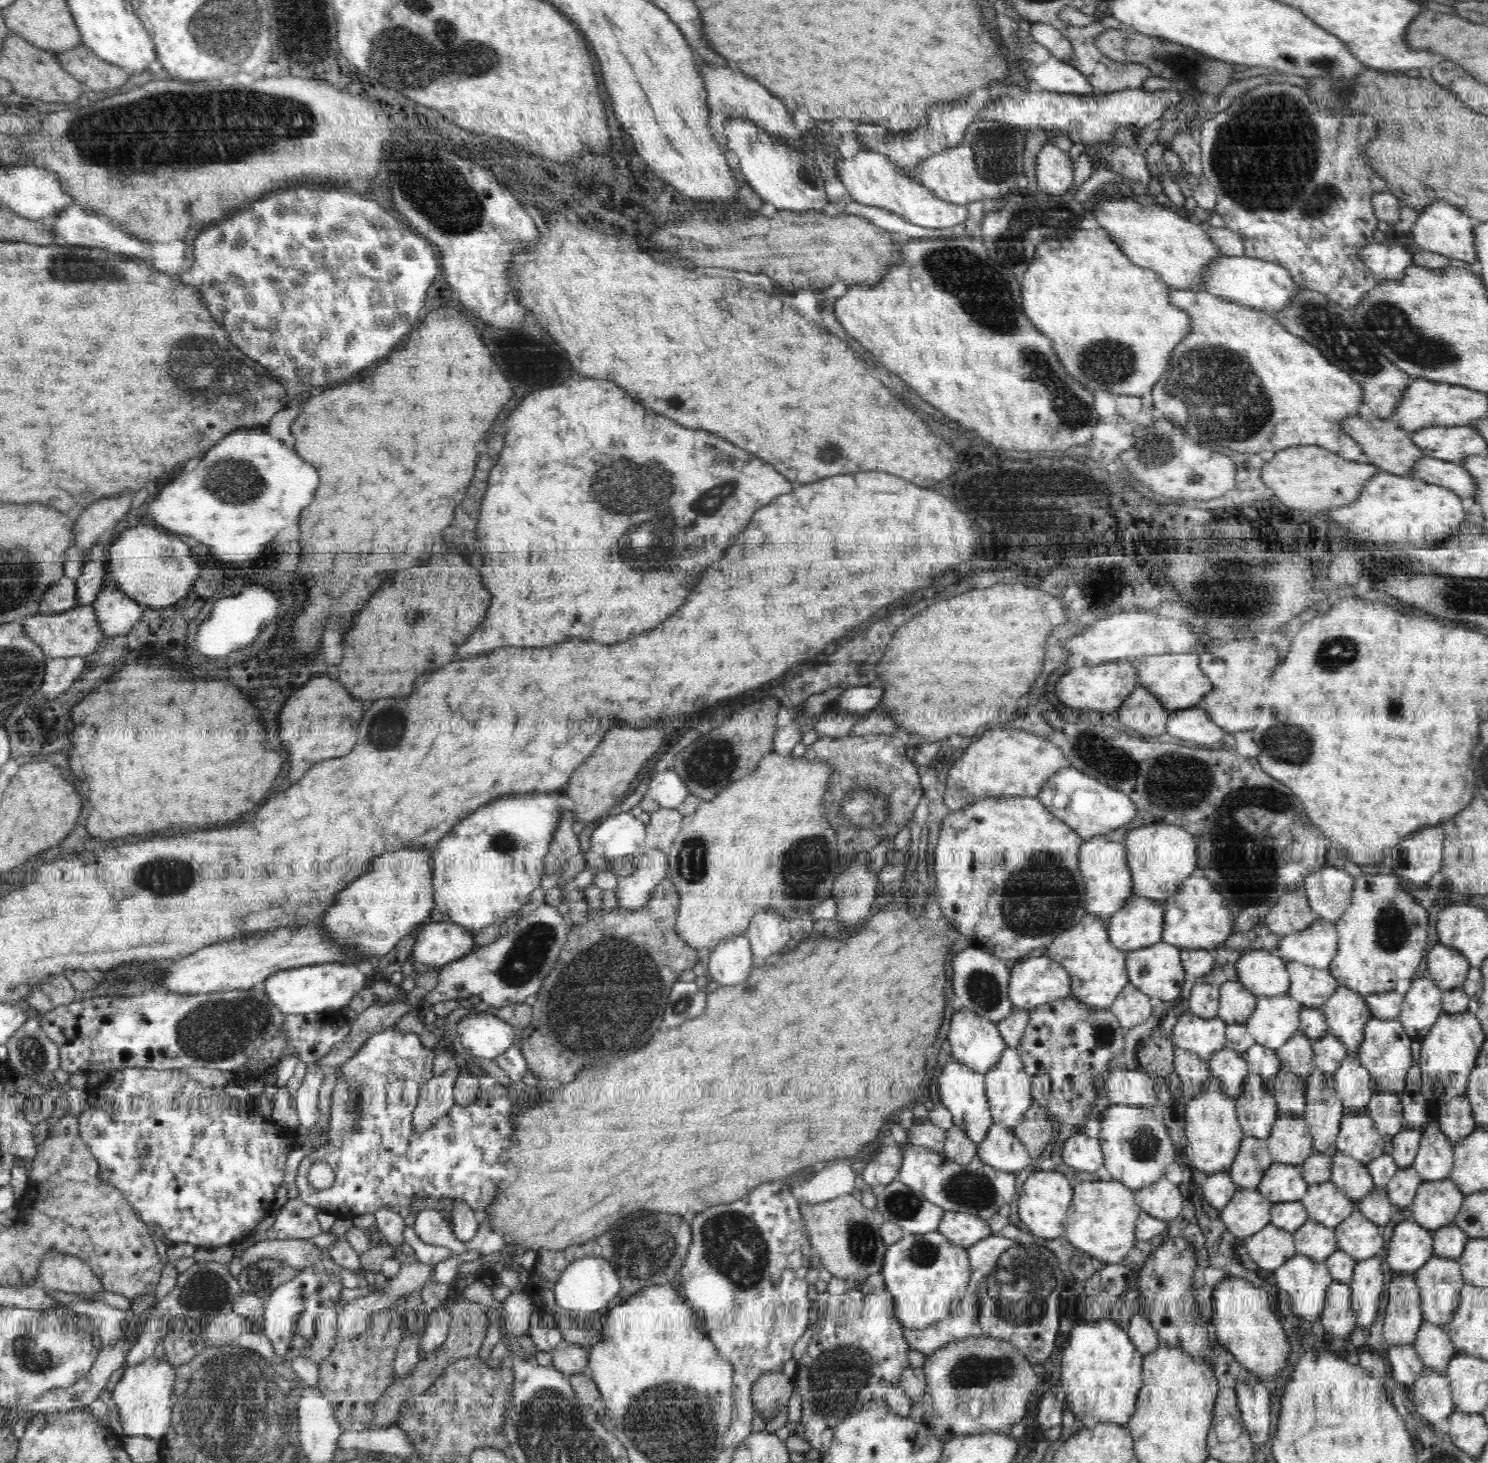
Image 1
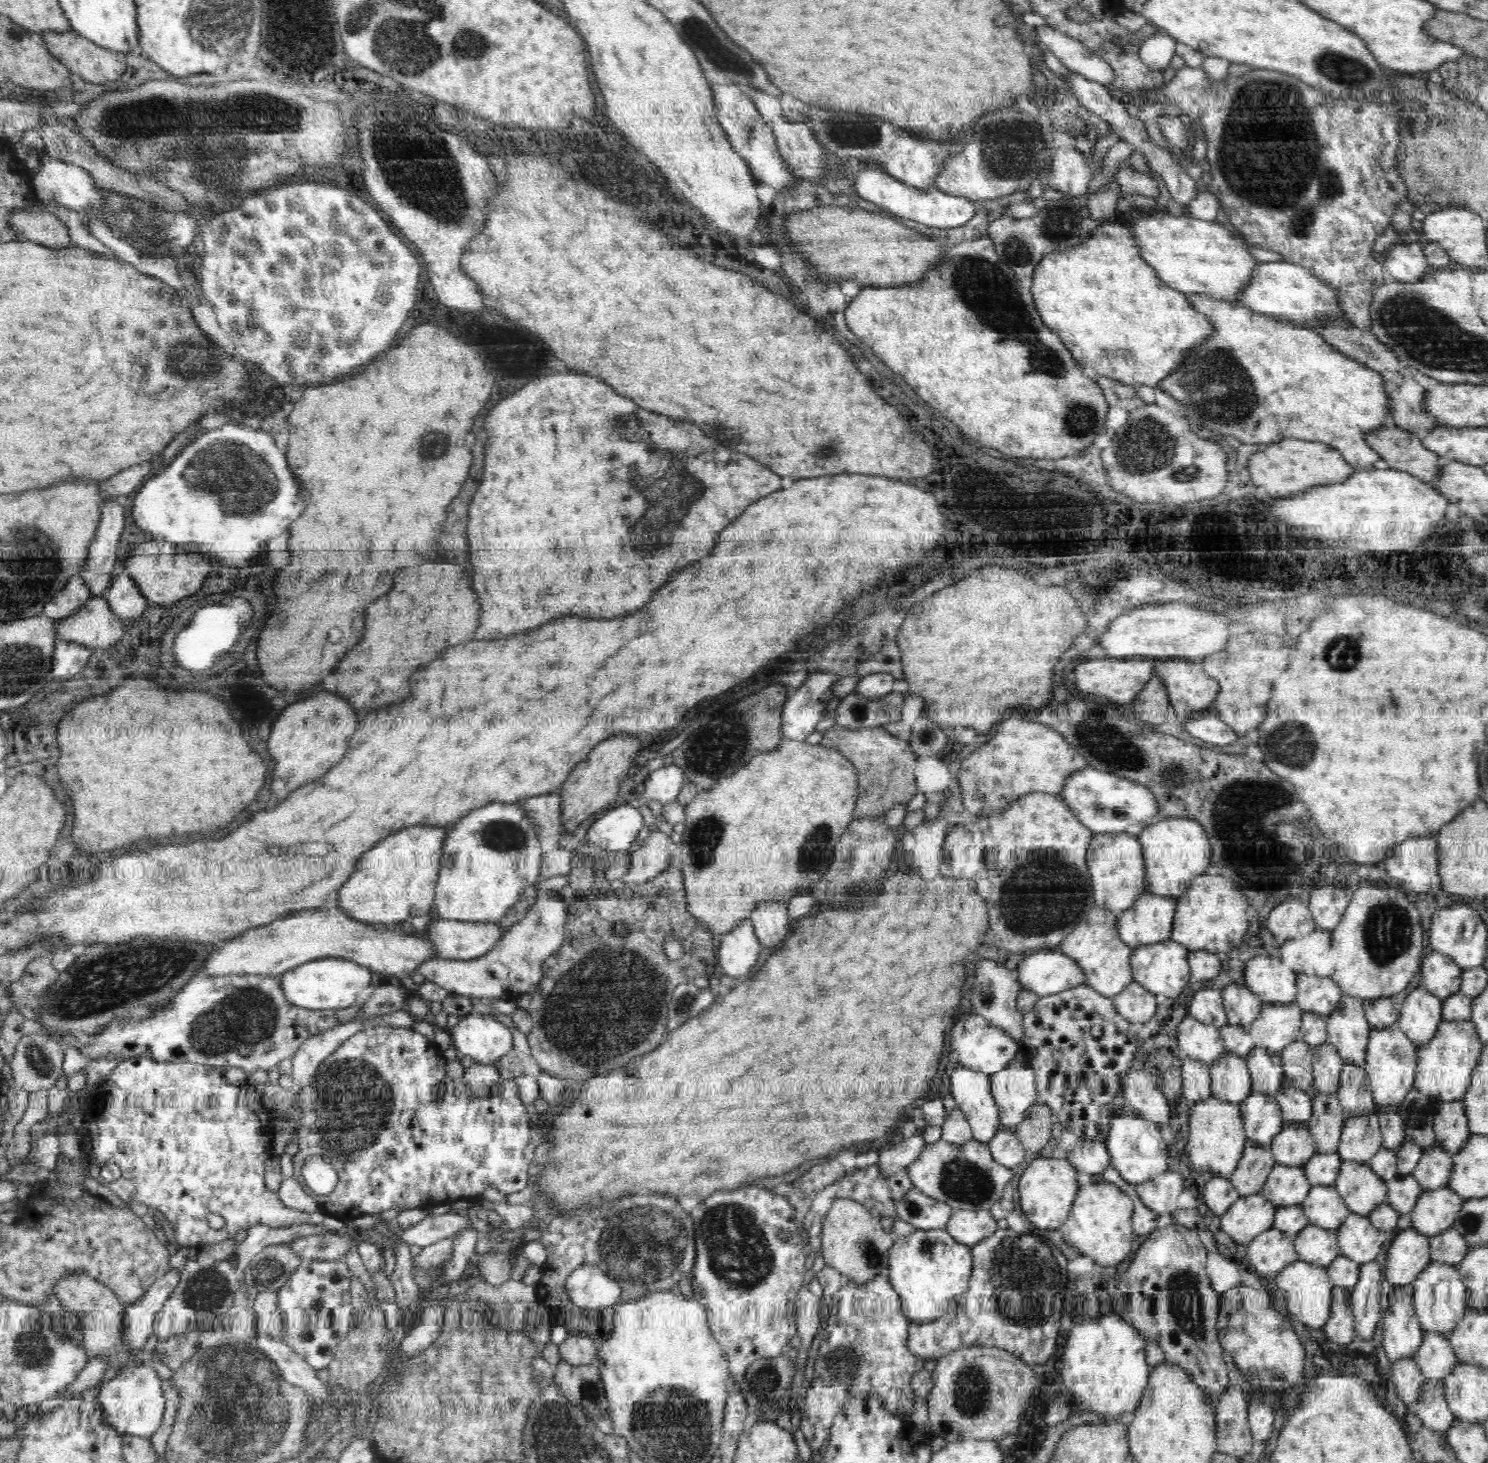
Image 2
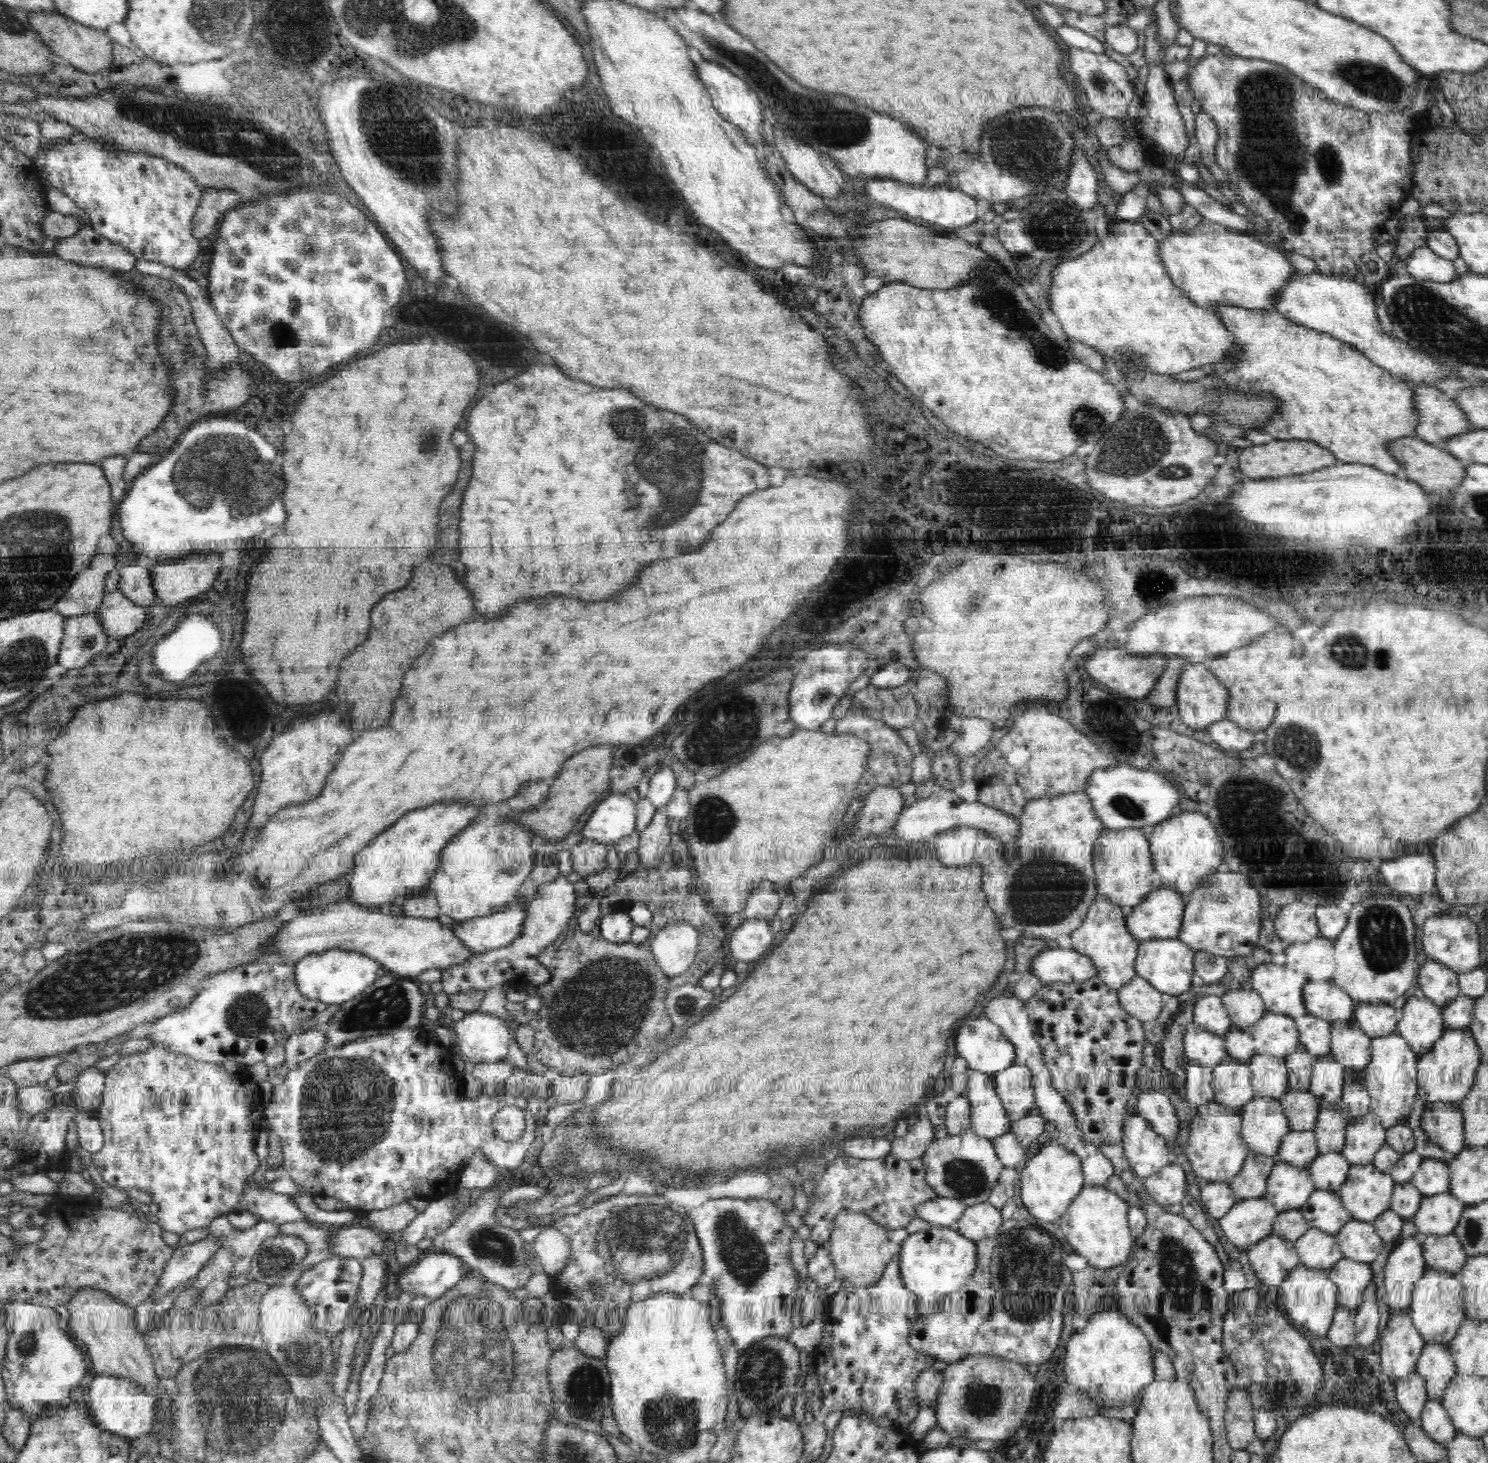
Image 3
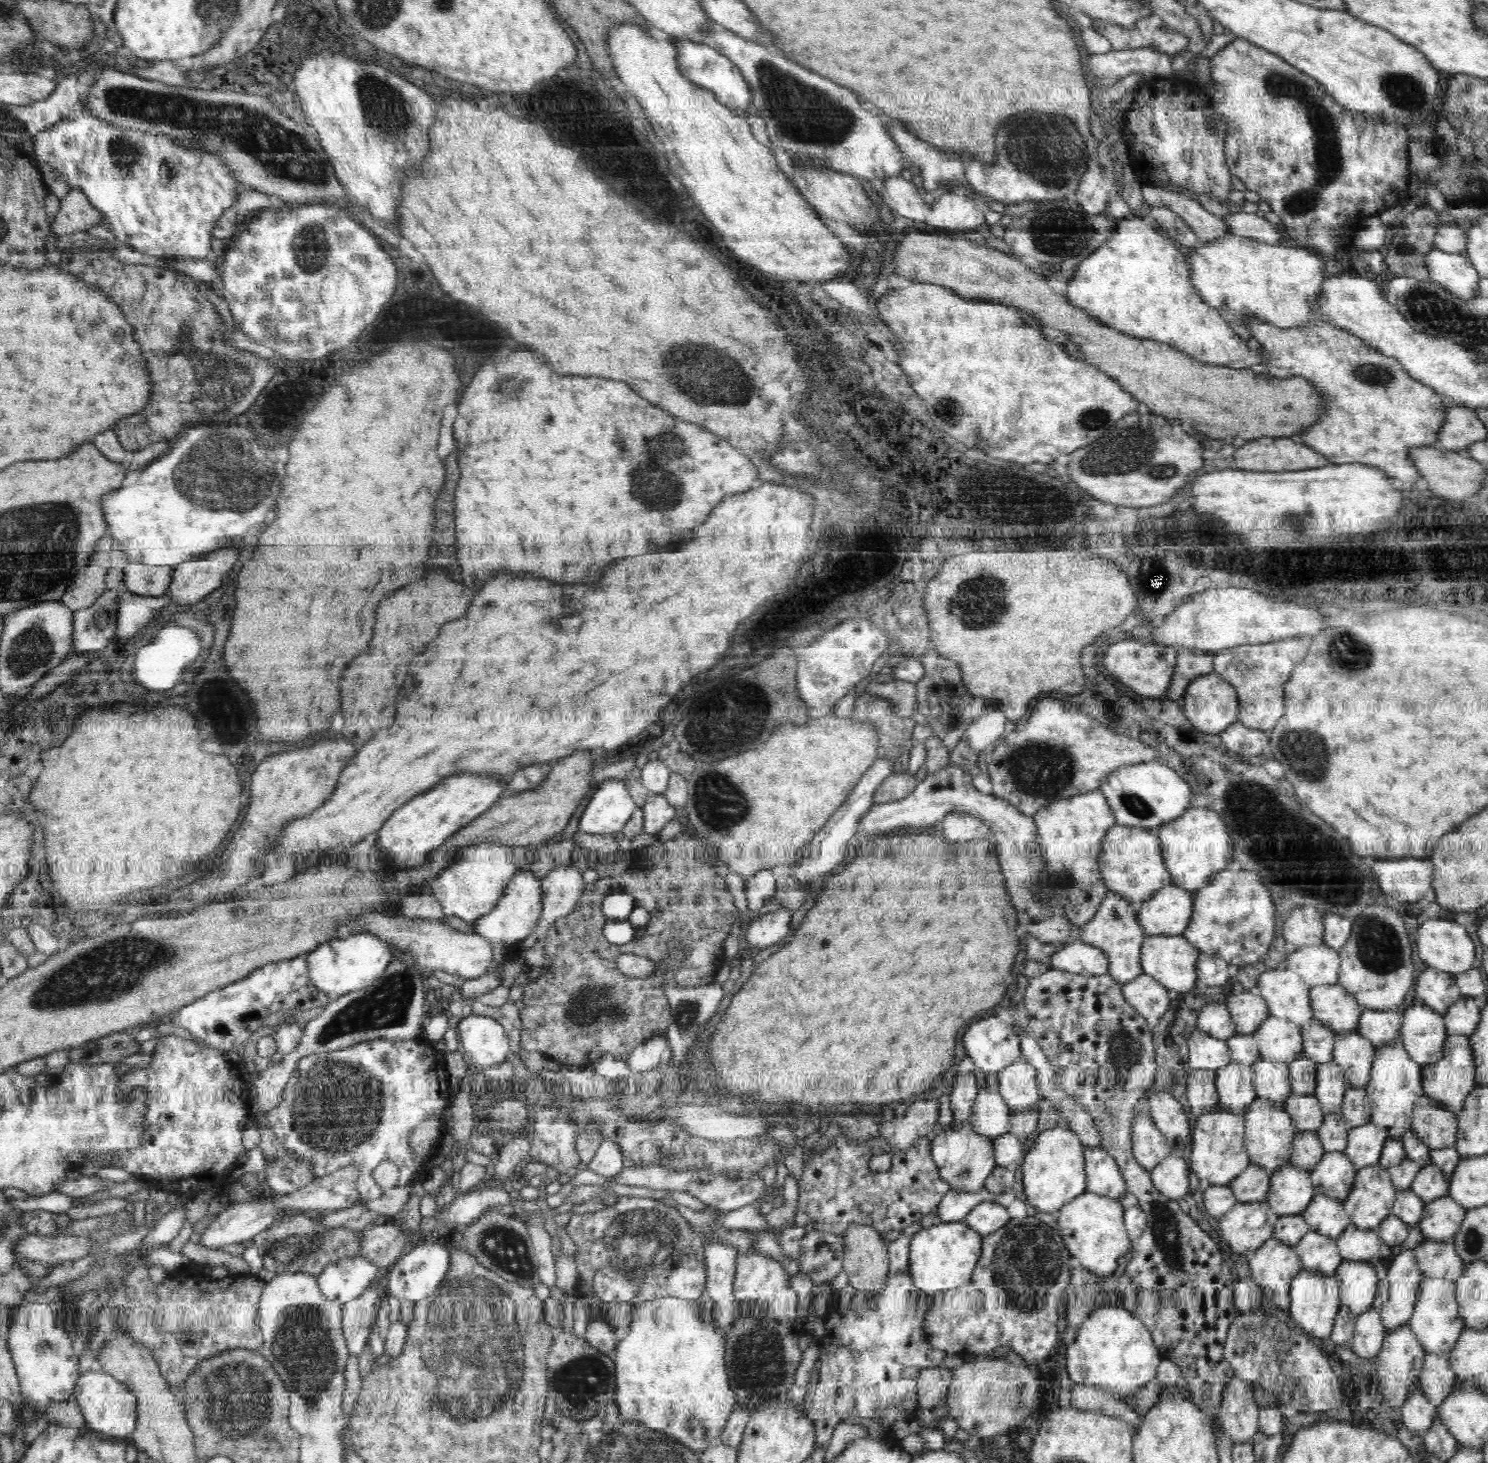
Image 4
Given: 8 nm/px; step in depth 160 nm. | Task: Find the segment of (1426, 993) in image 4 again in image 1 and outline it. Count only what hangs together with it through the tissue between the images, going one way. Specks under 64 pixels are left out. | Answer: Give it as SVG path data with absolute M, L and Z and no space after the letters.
M1438 943L1427 954L1427 967L1438 990L1452 991L1463 988L1463 982L1472 966L1458 951Z

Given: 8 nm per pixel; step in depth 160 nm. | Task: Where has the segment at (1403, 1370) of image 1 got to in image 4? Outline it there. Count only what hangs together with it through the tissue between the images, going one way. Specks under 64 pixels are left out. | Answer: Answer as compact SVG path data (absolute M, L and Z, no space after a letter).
M1414 1383L1413 1389L1400 1407L1403 1425L1412 1433L1422 1435L1430 1428L1436 1416L1437 1406L1434 1406L1419 1390L1419 1383Z

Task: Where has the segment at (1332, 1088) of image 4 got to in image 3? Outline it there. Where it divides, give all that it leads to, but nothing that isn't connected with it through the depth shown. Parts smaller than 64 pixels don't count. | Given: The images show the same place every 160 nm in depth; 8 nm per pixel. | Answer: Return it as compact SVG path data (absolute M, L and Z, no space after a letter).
M1331 1055L1317 1058L1312 1068L1309 1091L1320 1104L1337 1104L1343 1093L1345 1075L1346 1068Z

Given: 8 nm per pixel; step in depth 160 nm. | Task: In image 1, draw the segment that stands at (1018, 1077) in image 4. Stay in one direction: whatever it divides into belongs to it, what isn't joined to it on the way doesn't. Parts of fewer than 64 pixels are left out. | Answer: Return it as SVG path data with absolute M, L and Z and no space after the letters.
M1006 1048L1002 1052L1002 1058L998 1061L992 1071L986 1072L985 1089L988 1097L990 1113L993 1116L993 1123L1007 1127L1015 1127L1022 1122L1026 1110L1033 1104L1030 1088L1030 1076L1024 1071L1023 1062L1014 1048Z

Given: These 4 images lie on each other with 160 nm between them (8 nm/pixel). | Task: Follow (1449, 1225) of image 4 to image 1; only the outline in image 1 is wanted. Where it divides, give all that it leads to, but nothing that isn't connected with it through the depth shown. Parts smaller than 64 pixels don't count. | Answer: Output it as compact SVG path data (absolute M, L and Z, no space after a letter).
M1449 1178L1437 1183L1422 1183L1417 1188L1412 1210L1414 1222L1427 1230L1452 1224L1454 1217L1461 1209L1465 1195L1458 1190L1458 1186Z

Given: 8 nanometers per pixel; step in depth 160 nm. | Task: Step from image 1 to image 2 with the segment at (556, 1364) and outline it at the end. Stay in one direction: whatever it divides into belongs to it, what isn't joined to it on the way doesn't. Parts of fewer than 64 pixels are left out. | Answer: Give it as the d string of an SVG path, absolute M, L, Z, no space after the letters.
M572 1332L559 1344L559 1354L563 1362L572 1366L582 1366L582 1364L591 1364L592 1360L597 1358L599 1353L597 1347L596 1341L586 1332Z

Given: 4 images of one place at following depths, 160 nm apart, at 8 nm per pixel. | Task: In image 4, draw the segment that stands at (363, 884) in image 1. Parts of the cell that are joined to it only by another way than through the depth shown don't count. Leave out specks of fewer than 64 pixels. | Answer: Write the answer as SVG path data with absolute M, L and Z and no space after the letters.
M449 774L426 792L411 797L406 804L391 813L390 818L377 832L375 843L378 844L376 853L379 855L379 860L381 852L385 852L385 856L388 856L397 868L402 868L403 865L423 864L428 852L438 849L446 842L448 836L458 832L464 825L470 824L475 817L486 812L486 809L500 799L500 794L508 786L508 781L502 775L486 774L486 776Z

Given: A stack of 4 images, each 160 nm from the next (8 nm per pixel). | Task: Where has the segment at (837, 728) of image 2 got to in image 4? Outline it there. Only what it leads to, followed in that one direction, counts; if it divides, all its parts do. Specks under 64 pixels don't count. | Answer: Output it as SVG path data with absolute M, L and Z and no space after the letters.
M863 692L853 706L852 719L862 719L862 721L872 721L876 725L876 731L879 738L879 747L877 758L887 758L893 764L892 773L904 774L908 770L908 761L910 760L910 750L915 743L912 736L915 722L913 718L902 718L893 713L893 707L897 704L892 696L874 696Z

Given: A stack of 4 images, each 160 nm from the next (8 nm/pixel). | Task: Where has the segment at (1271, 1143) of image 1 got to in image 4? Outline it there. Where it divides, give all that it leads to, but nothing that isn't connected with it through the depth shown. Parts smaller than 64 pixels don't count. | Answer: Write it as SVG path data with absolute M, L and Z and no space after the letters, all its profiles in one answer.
M1301 1131L1293 1140L1293 1152L1289 1164L1310 1172L1324 1153L1322 1141L1316 1132Z

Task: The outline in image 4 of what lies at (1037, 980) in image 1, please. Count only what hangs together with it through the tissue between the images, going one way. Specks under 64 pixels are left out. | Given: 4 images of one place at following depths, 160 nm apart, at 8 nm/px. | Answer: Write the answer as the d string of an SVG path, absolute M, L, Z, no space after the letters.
M1081 940L1064 944L1061 950L1050 956L1050 964L1048 968L1065 969L1066 972L1081 973L1087 977L1106 974L1110 968L1104 949Z

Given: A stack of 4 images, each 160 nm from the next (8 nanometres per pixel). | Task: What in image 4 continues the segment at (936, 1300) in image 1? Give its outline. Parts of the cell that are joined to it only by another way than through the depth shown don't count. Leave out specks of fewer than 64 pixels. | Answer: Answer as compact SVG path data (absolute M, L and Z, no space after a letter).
M964 1220L942 1222L921 1229L911 1238L910 1276L913 1283L933 1298L940 1291L962 1287L969 1282L983 1247L983 1236L969 1227Z

